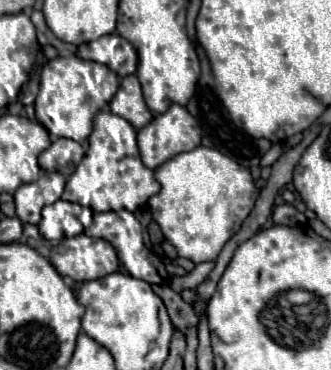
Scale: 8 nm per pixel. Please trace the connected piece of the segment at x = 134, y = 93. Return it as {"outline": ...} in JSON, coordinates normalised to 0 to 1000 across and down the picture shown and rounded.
{"outline":[[[381,205],[363,222],[363,238],[350,249],[350,259],[332,276],[332,297],[356,314],[369,314],[375,324],[387,324],[411,351],[423,351],[429,341],[459,330],[459,303],[447,297],[435,259],[429,259],[429,238],[417,211]]]}

